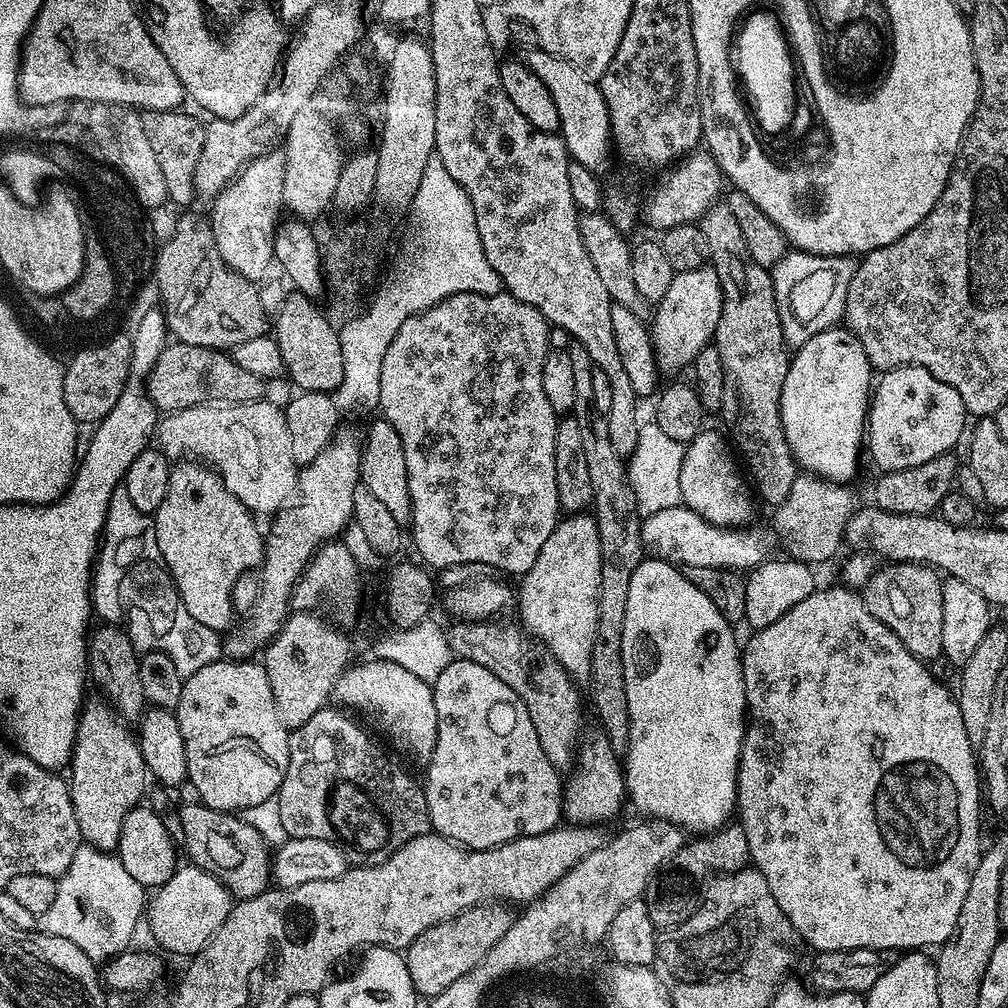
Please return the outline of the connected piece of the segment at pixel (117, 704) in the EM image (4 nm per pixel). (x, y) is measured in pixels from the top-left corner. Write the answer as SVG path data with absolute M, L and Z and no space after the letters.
M101 623L101 628L93 627L88 637L88 670L91 679L100 686L103 699L116 709L117 716L125 722L139 721L146 711L146 701L142 690L141 653L136 651L128 633L119 623Z

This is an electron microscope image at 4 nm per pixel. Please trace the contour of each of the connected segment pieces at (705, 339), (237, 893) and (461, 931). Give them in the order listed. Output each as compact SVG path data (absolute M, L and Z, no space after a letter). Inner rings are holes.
M705 266L676 272L666 294L654 306L656 328L652 332L652 348L657 354L661 373L676 372L683 364L697 359L713 343L722 310L722 286L715 268Z
M185 804L180 807L185 842L182 845L193 865L213 874L235 899L256 897L269 889L271 883L271 851L261 834L241 817L214 811L204 804ZM240 874L260 875L260 882L247 892L240 889Z
M493 902L483 906L468 908L459 912L451 920L436 924L426 934L422 934L406 949L406 959L410 970L410 982L421 997L431 998L442 994L458 978L469 974L474 966L482 962L487 952L509 930L514 919L507 907Z

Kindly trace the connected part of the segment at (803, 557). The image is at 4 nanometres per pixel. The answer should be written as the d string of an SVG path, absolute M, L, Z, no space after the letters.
M798 474L790 494L782 503L775 505L772 516L772 528L785 548L787 555L809 566L817 566L828 560L839 548L842 548L846 522L858 507L856 496L848 484L835 484L833 480L824 480L821 476Z

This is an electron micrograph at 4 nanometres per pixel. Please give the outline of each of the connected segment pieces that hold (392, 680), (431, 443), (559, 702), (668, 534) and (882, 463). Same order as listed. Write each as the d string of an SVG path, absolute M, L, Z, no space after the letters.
M372 658L365 664L353 663L338 678L334 700L345 709L355 710L365 721L373 720L388 735L389 742L398 751L420 762L427 762L432 756L436 745L432 685L395 662Z
M501 290L498 294L490 294L489 296L486 294L467 292L466 294L454 294L450 298L438 302L434 307L427 308L424 312L419 312L417 316L406 318L406 322L402 322L398 334L394 336L394 342L390 344L390 350L386 350L386 358L382 360L382 390L380 391L378 412L382 419L386 422L390 422L390 426L394 426L394 430L398 430L398 438L402 438L402 450L406 458L406 474L408 475L408 493L410 494L410 502L412 503L410 540L411 543L412 540L416 543L416 552L421 556L419 559L423 561L429 569L456 568L459 564L485 564L486 567L497 568L500 572L513 572L516 578L523 577L524 573L530 570L530 566L534 566L534 558L538 558L538 550L542 550L542 545L546 542L546 538L550 538L554 526L561 519L562 509L559 502L558 478L554 474L554 434L556 433L558 423L558 412L557 409L552 407L550 398L546 398L544 375L542 374L544 359L547 358L550 351L548 345L549 329L550 325L548 321L544 319L544 315L541 314L537 308L530 306L526 302L522 302L518 298L514 298L506 291Z
M496 618L490 620L461 619L456 622L460 624L447 629L451 655L461 660L474 662L478 666L486 666L486 670L490 670L490 674L502 678L502 682L506 682L506 686L510 686L510 690L514 690L514 694L518 694L518 698L522 698L522 706L526 706L526 714L530 714L530 722L534 722L538 742L542 742L542 754L546 754L546 758L550 758L550 762L557 770L567 769L574 760L574 745L577 743L576 731L580 728L581 689L580 692L576 689L579 688L577 681L572 679L572 675L564 669L562 662L558 662L558 658L554 658L552 651L539 638L529 636L519 623L499 624L500 622Z
M679 503L673 508L644 516L640 537L649 557L666 560L669 564L751 570L763 564L769 555L767 538L752 527L719 528L716 524L706 522L706 518L702 518L694 510L684 507L683 503Z
M906 364L902 368L890 368L883 373L884 376L875 381L874 387L870 392L870 403L868 411L866 413L866 452L872 455L874 463L880 467L881 473L893 472L894 470L906 470L910 466L922 466L922 462L930 462L930 458L938 458L944 452L952 452L955 449L955 444L959 442L960 435L961 440L966 432L966 424L964 428L964 419L966 419L966 413L964 411L964 403L962 398L958 394L958 390L954 390L950 386L946 386L946 382L938 382L938 378L934 378L924 368L915 368L912 364Z

